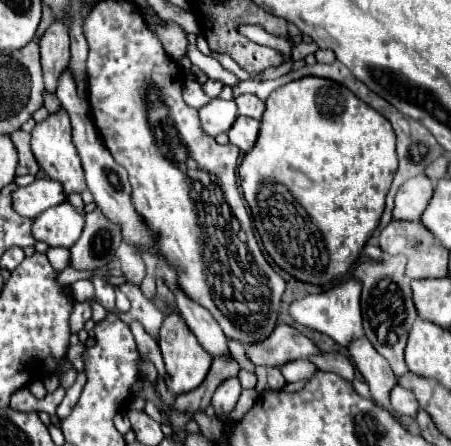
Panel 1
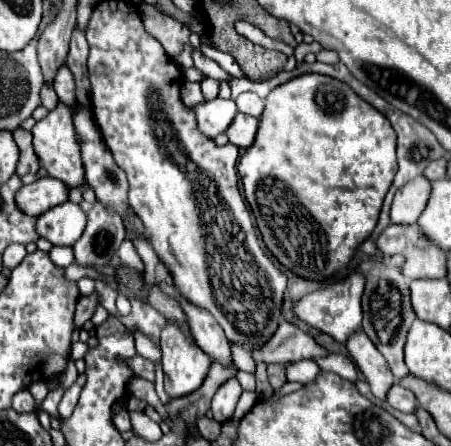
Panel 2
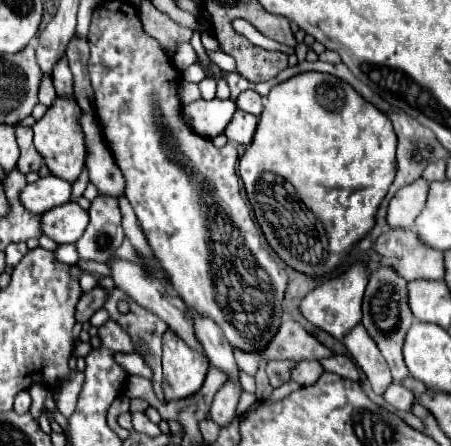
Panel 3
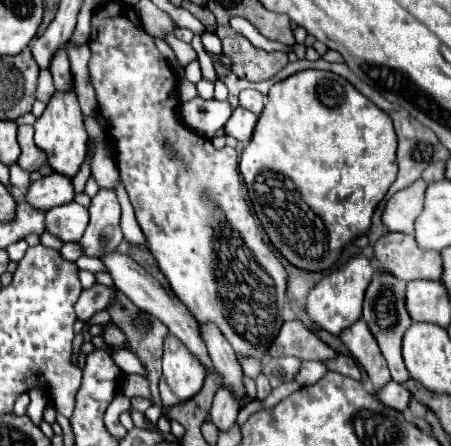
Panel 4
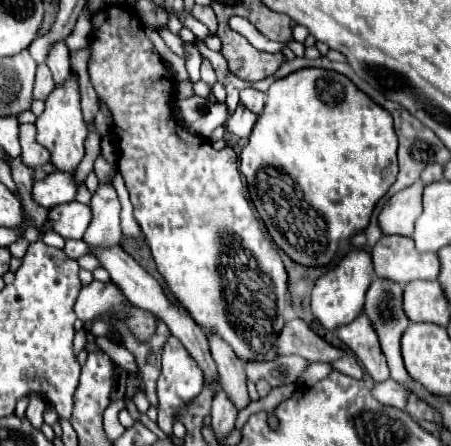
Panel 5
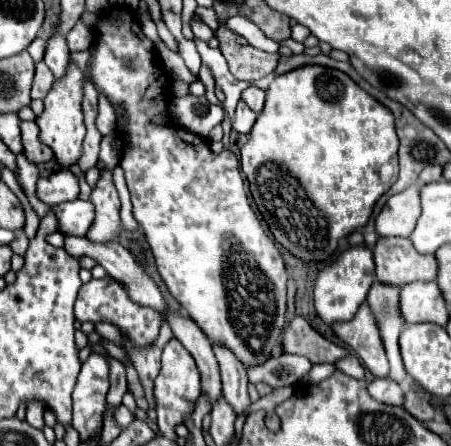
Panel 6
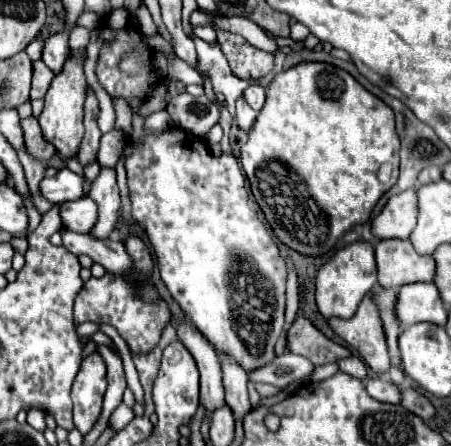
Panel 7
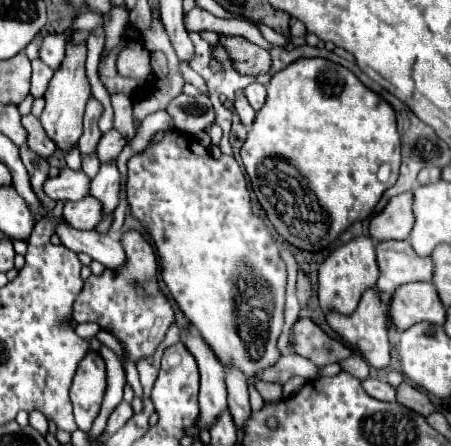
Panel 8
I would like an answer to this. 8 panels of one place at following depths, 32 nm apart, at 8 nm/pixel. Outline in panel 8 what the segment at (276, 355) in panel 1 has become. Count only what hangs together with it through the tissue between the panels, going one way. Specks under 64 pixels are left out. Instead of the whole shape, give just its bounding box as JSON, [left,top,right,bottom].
[292,318,352,368]

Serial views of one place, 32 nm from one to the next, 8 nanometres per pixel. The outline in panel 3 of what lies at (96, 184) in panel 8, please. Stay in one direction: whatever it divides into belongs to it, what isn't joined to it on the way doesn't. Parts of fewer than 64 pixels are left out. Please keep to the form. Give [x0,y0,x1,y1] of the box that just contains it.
[76,196,124,262]

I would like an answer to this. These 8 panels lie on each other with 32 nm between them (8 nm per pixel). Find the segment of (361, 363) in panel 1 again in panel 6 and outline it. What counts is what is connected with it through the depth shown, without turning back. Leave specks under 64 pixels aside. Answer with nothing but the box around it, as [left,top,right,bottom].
[332,302,388,378]

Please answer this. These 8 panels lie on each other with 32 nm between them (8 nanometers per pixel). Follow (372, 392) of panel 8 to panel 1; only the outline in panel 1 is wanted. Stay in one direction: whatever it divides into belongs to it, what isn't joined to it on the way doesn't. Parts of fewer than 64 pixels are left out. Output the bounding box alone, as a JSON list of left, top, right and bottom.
[390,384,418,416]

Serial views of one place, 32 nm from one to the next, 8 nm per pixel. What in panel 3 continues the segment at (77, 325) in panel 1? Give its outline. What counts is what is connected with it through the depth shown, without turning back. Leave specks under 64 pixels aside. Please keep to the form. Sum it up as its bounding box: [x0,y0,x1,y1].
[76,286,108,324]

